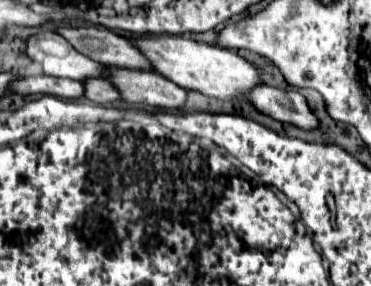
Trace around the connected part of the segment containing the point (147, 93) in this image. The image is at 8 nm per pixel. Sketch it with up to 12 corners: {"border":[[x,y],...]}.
{"border":[[112,67],[132,107],[180,109],[188,91],[166,77]]}

